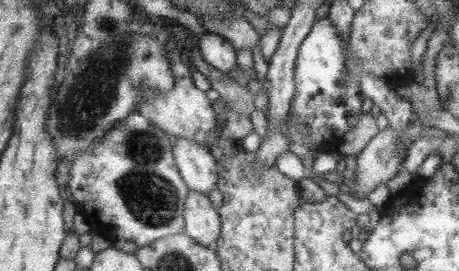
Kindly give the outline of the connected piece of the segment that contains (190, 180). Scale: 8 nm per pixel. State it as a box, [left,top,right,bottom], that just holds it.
[174,138,219,194]

